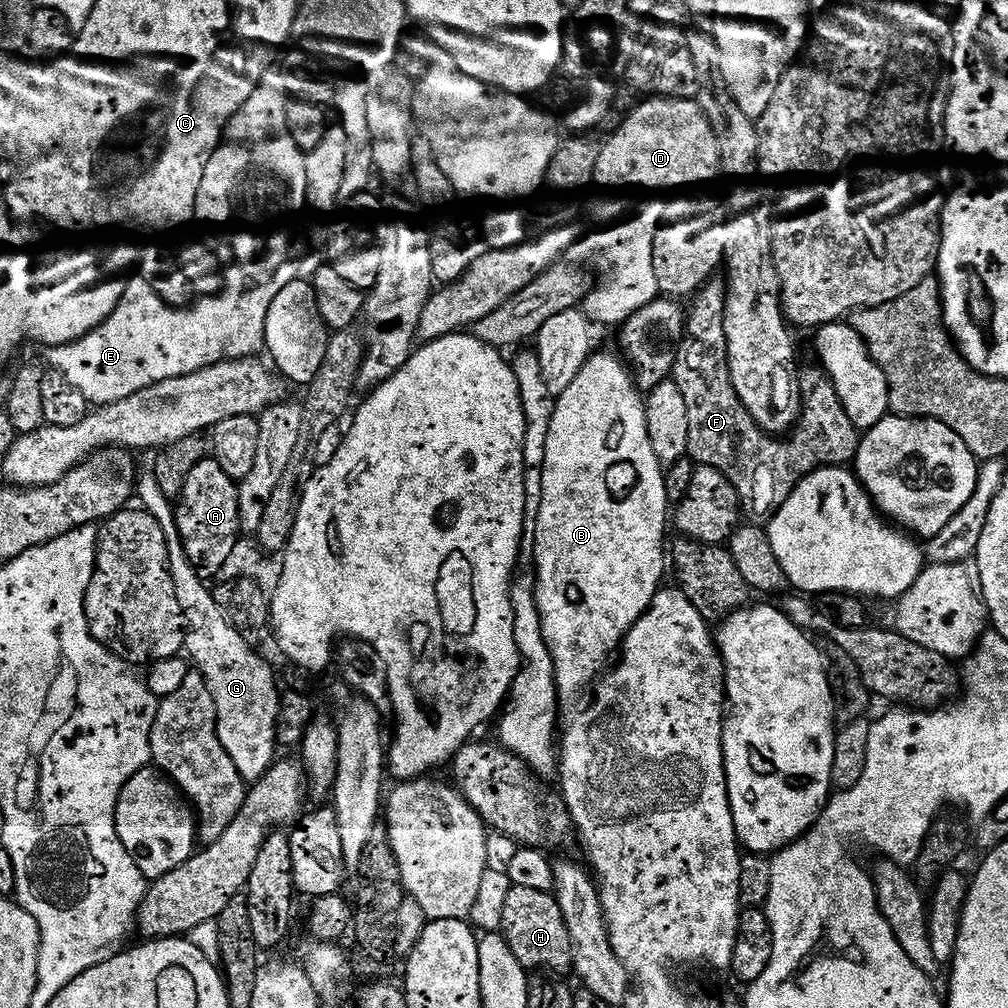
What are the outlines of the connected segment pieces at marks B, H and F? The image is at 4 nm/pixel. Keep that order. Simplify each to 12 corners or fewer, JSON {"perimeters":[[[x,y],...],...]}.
{"perimeters":[[[627,363],[548,420],[536,601],[565,705],[666,568],[665,469]],[[509,887],[504,940],[525,970],[573,967],[552,892]],[[726,284],[695,293],[674,379],[688,456],[764,522],[861,429],[828,373],[799,373],[800,419],[773,438],[734,390]]]}

